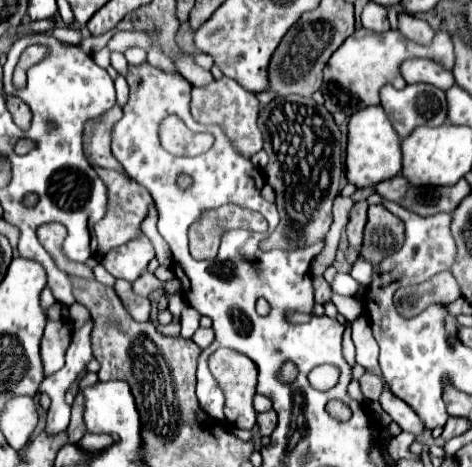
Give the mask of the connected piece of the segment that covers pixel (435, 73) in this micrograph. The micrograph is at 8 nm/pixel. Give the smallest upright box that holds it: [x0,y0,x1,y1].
[399,58,455,90]

